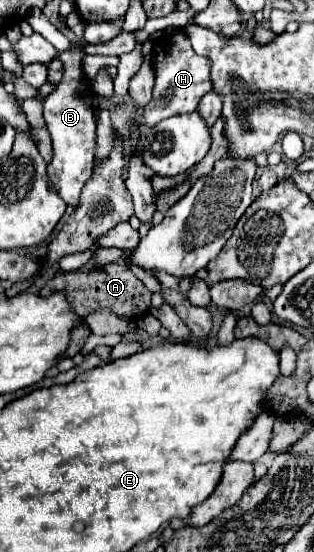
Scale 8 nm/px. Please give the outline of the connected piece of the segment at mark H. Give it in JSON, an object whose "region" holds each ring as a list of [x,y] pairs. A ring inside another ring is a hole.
{"region":[[[174,32],[164,34],[154,42],[154,58],[156,58],[156,84],[154,84],[154,98],[150,104],[142,108],[140,124],[156,126],[160,120],[176,116],[176,114],[188,114],[198,108],[198,102],[204,94],[212,90],[210,82],[210,60],[198,56],[186,34]]]}

